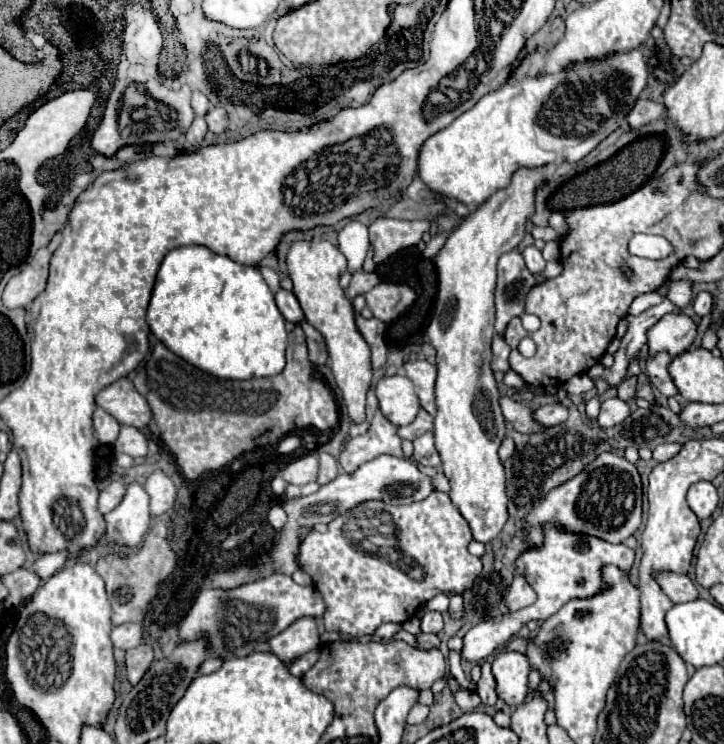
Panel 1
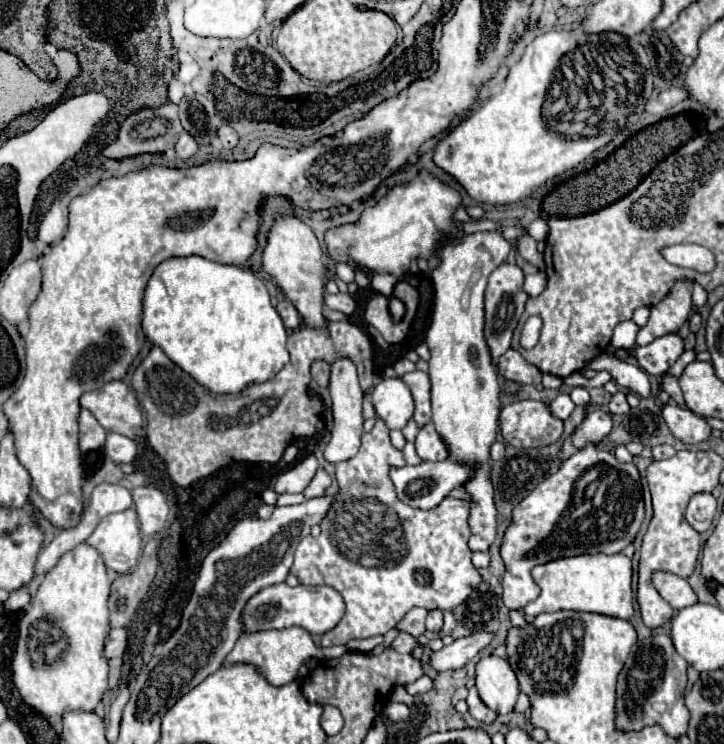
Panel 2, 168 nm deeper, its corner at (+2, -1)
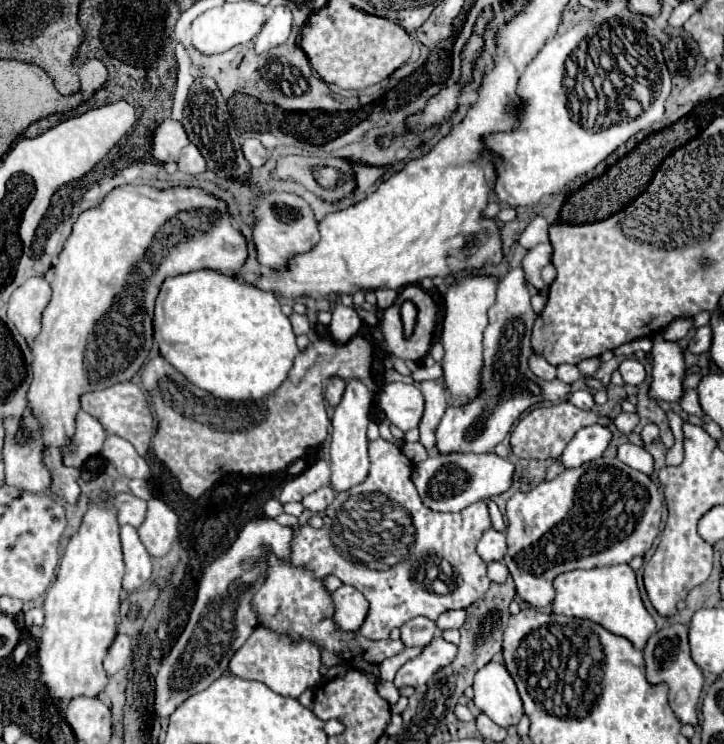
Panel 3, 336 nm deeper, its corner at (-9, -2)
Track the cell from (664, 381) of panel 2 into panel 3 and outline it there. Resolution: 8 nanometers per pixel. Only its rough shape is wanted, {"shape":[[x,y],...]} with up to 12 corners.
{"shape":[[695,389],[683,393],[685,413],[705,417]]}

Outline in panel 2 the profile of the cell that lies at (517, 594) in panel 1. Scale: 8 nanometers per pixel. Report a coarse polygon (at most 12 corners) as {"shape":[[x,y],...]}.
{"shape":[[586,446],[514,510],[502,600],[552,558],[616,554],[644,518],[640,474]]}

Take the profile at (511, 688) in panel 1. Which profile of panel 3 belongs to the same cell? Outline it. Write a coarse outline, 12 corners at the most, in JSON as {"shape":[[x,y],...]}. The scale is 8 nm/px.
{"shape":[[487,663],[473,681],[473,703],[495,725],[523,717],[503,663]]}

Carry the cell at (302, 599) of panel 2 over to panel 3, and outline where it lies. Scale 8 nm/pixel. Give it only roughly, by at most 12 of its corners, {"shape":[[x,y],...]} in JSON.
{"shape":[[343,585],[331,593],[335,623],[357,631],[369,611],[361,591]]}

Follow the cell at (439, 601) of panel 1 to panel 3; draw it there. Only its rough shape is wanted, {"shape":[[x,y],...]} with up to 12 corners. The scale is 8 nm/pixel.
{"shape":[[415,617],[401,627],[405,647],[433,639],[435,623]]}

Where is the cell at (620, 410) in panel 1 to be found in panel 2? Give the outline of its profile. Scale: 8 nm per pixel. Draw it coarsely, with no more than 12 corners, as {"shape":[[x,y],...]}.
{"shape":[[594,410],[574,432],[574,446],[606,438],[612,414]]}

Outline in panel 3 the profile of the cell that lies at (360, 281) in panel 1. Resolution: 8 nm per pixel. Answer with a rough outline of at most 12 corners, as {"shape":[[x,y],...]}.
{"shape":[[353,307],[333,309],[329,335],[337,345],[353,339],[361,319]]}

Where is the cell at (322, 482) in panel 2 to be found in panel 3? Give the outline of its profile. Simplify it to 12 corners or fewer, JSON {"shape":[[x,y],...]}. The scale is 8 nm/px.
{"shape":[[331,487],[303,497],[305,509],[319,513],[333,501]]}

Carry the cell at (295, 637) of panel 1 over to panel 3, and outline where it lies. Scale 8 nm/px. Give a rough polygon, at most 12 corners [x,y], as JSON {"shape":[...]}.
{"shape":[[257,627],[229,673],[297,699],[321,683],[321,651]]}

